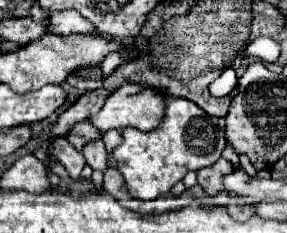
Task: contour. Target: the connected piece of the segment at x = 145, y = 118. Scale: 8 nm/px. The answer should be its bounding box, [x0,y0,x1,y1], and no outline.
[89,84,165,132]

